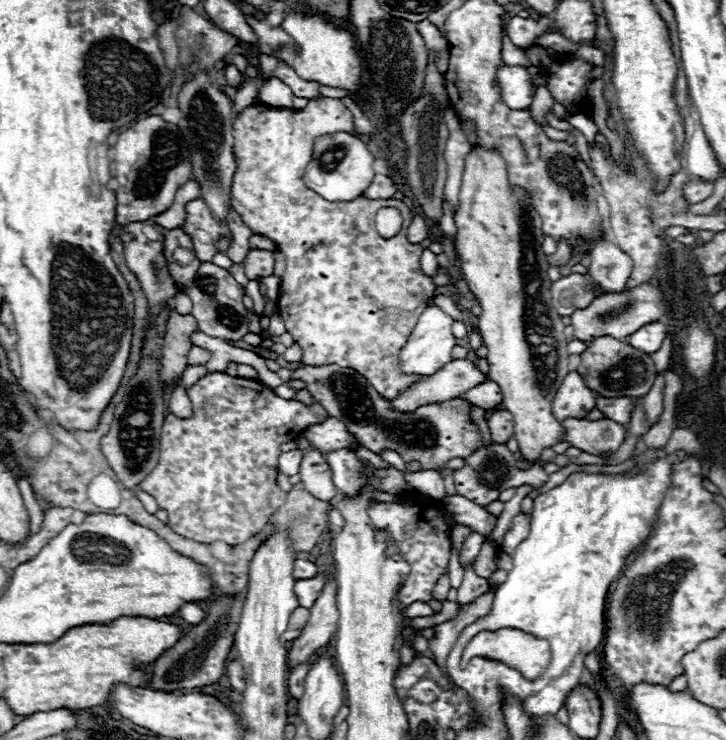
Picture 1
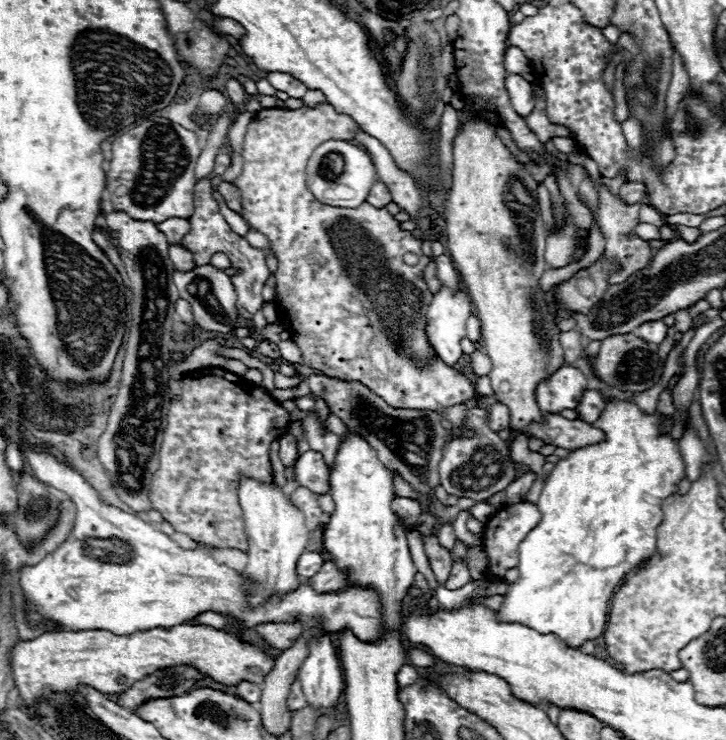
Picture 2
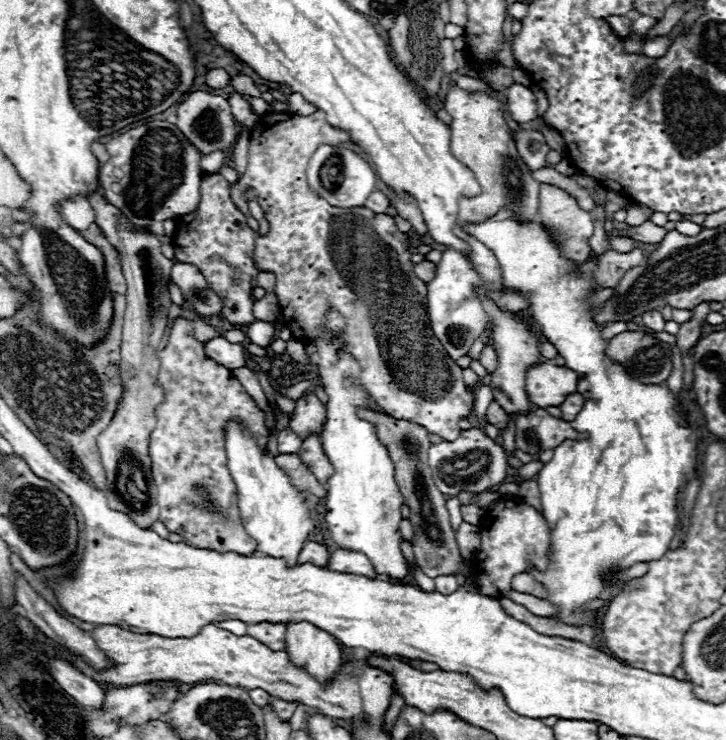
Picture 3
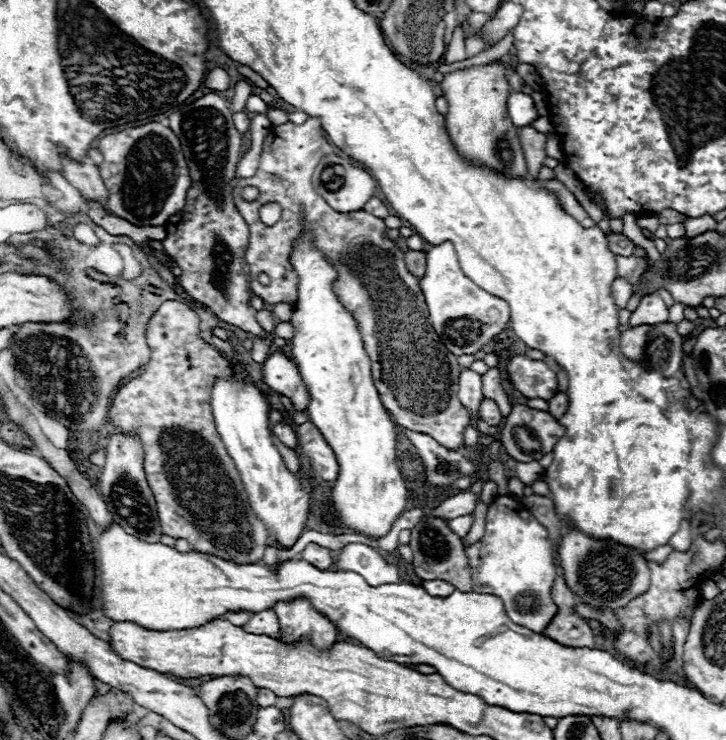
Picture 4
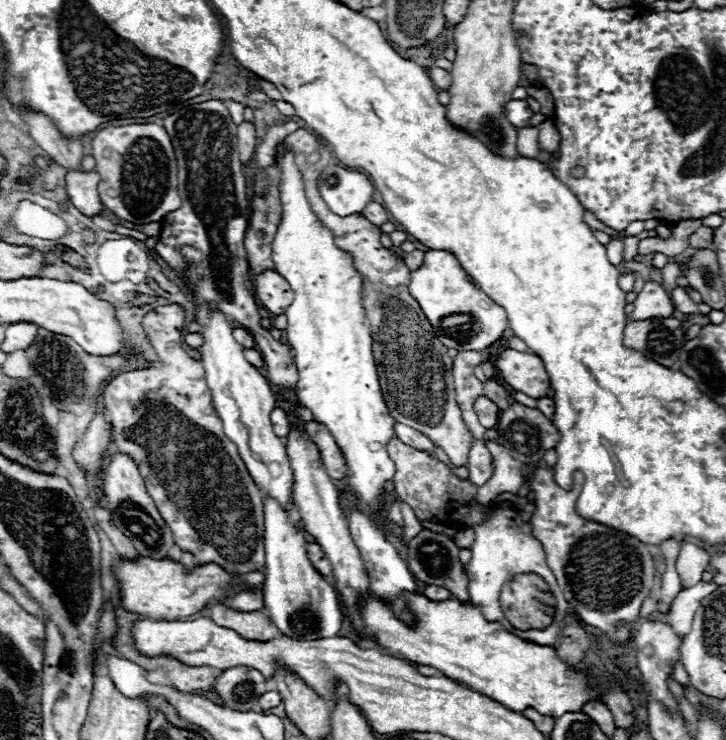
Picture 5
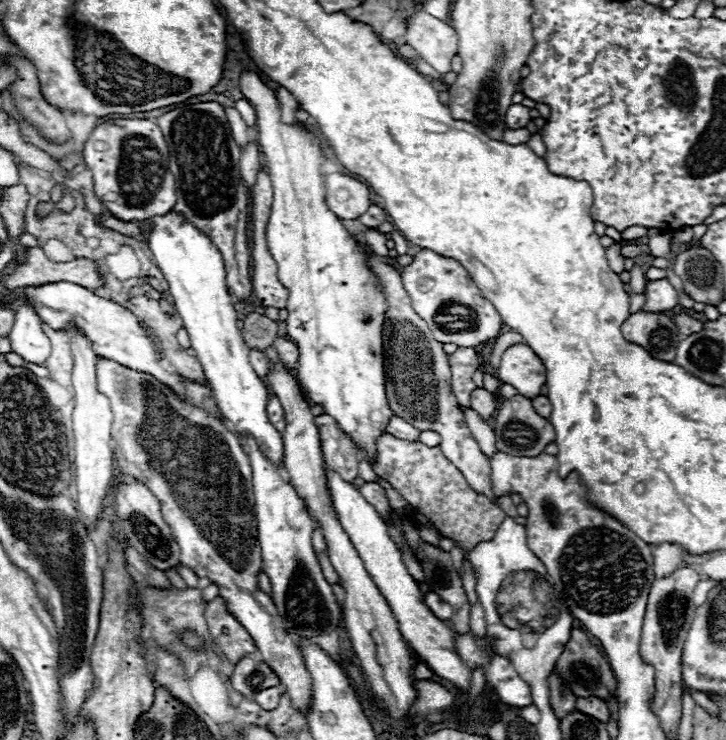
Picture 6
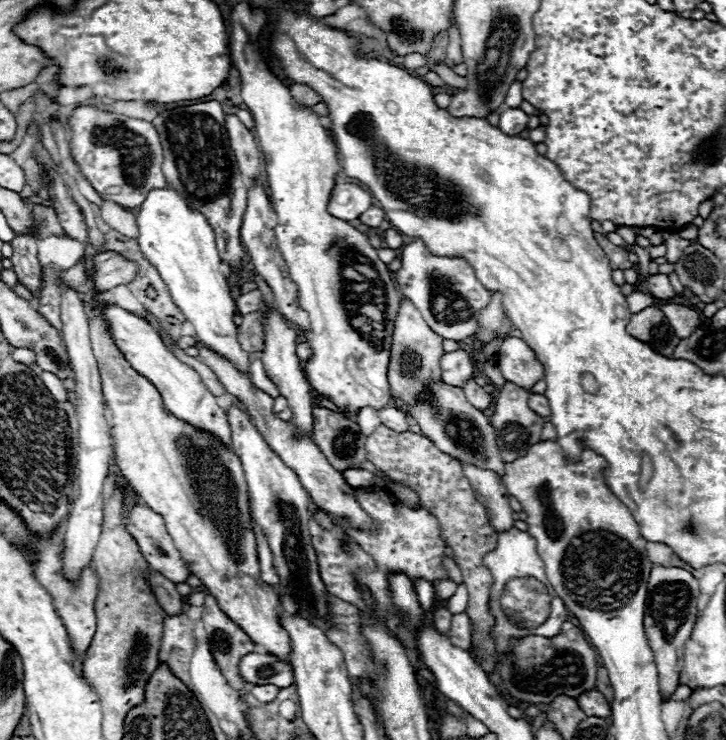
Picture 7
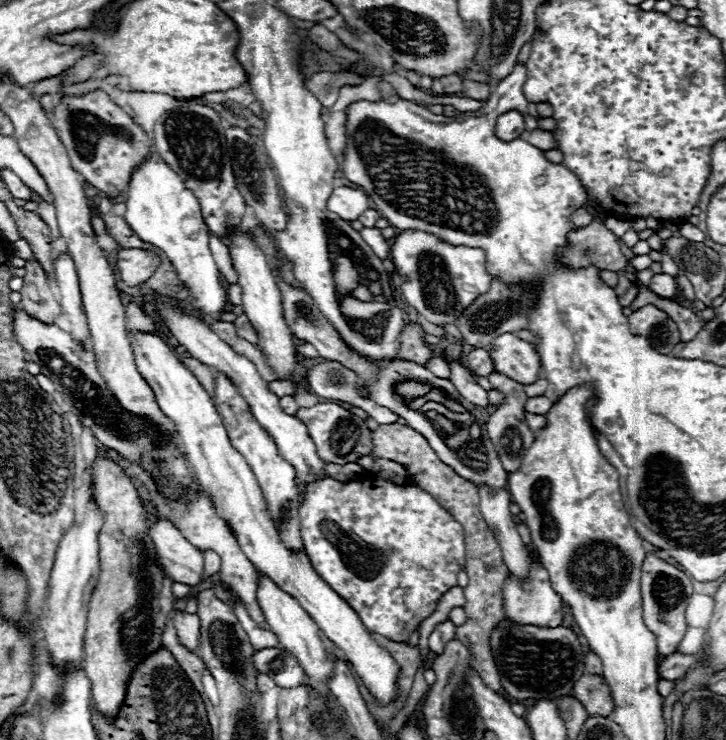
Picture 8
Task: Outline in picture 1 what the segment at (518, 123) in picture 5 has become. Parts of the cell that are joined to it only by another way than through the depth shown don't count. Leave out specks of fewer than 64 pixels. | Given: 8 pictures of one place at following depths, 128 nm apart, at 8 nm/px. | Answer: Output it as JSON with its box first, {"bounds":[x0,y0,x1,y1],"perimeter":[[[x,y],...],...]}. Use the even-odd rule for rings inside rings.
{"bounds":[498,66,534,110],"perimeter":[[[500,66],[498,72],[498,84],[502,88],[504,102],[514,110],[524,110],[532,104],[534,98],[534,86],[530,80],[530,74],[522,66]]]}

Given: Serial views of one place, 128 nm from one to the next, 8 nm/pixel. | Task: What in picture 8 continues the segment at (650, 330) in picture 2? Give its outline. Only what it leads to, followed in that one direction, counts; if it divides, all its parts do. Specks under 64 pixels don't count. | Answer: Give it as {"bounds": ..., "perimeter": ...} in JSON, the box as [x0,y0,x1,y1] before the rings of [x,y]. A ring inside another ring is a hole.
{"bounds":[648,274,678,298],"perimeter":[[[656,274],[648,286],[654,294],[662,296],[662,298],[672,298],[678,294],[678,288],[676,288],[676,280],[668,274]]]}

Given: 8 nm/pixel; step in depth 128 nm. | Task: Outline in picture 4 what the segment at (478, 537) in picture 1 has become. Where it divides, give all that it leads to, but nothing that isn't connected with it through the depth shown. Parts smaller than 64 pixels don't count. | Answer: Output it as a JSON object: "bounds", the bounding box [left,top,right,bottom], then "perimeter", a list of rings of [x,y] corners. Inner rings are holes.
{"bounds":[422,580,454,596],"perimeter":[[[426,580],[422,584],[432,596],[450,596],[454,592],[452,584],[446,584],[446,580]]]}

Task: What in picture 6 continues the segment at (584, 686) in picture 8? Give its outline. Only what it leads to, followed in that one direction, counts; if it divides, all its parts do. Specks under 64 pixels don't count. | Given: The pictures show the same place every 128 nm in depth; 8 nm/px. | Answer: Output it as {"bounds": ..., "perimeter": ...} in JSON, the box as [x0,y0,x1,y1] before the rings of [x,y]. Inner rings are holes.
{"bounds":[576,696,610,722],"perimeter":[[[596,696],[578,698],[576,700],[576,710],[582,712],[582,714],[588,714],[588,716],[594,716],[596,720],[602,720],[602,722],[610,720],[610,710],[608,710],[606,702],[602,698],[596,698]]]}

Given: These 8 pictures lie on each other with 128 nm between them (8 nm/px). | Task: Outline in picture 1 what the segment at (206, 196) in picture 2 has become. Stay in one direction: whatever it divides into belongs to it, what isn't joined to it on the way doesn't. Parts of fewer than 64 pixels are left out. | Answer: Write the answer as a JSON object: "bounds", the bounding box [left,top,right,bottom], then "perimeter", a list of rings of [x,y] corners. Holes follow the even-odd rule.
{"bounds":[184,198,274,280],"perimeter":[[[198,198],[198,200],[192,200],[186,204],[184,232],[192,238],[194,254],[198,256],[198,260],[212,262],[212,258],[217,252],[214,242],[222,234],[228,234],[228,228],[222,226],[218,220],[214,220],[210,210],[206,208],[204,200]],[[252,250],[246,256],[244,266],[246,266],[246,276],[250,280],[266,278],[266,276],[274,274],[274,256],[268,250]]]}

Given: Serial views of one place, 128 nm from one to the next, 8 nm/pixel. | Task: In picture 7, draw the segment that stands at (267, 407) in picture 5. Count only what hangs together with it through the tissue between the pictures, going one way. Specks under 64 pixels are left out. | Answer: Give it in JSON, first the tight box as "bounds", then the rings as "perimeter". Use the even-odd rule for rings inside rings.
{"bounds":[138,186,248,372],"perimeter":[[[168,186],[164,190],[152,190],[146,202],[138,208],[138,246],[150,264],[160,272],[174,304],[182,310],[184,318],[192,322],[196,338],[230,360],[238,370],[248,372],[248,352],[240,348],[236,338],[238,328],[234,324],[236,304],[230,292],[224,264],[218,256],[214,232],[200,212],[188,208],[188,204]]]}

